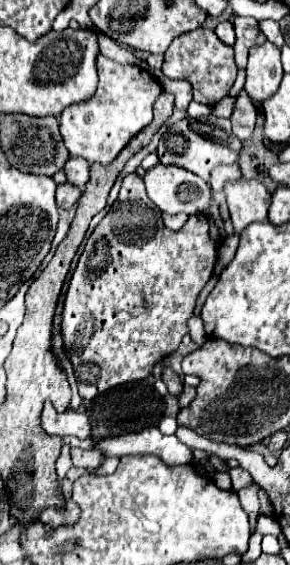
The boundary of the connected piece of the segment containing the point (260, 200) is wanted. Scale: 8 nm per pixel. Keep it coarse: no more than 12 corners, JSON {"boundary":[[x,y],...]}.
{"boundary":[[257,178],[225,182],[239,234],[267,220],[271,192]]}

